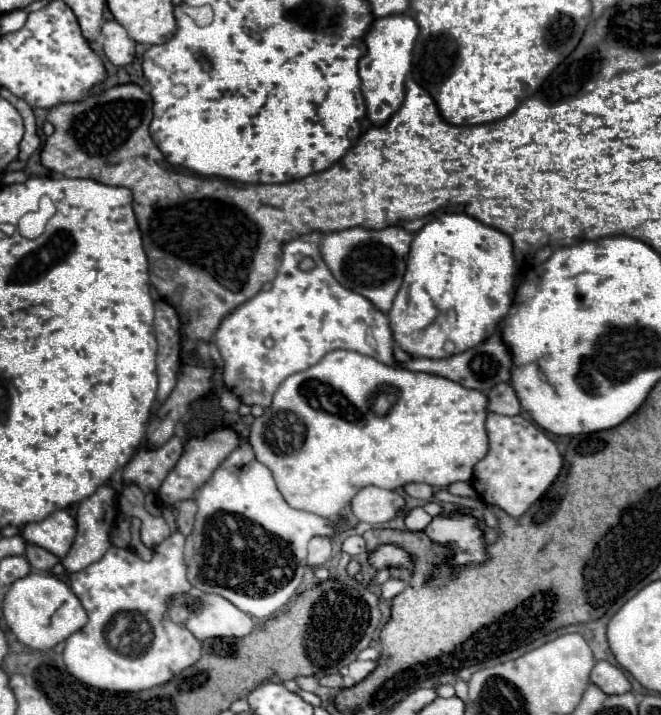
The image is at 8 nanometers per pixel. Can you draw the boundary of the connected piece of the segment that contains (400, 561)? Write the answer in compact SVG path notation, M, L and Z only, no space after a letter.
M386 544L386 546L378 546L368 562L374 566L374 568L390 568L390 566L408 566L410 564L410 556L406 550L398 548L398 546L392 546L392 544Z

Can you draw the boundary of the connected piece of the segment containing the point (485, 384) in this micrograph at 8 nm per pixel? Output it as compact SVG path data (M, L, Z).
M496 332L490 340L486 340L484 344L466 350L462 354L444 358L444 360L432 360L432 358L414 358L410 362L404 364L404 368L412 370L412 372L428 372L428 374L436 374L436 376L444 376L452 382L458 382L466 388L474 388L480 392L488 392L490 388L494 388L500 382L510 382L510 370L512 370L512 356L508 354L500 332Z

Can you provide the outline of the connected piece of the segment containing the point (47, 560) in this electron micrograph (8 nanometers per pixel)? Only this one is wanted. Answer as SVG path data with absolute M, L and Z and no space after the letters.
M28 544L28 546L26 546L26 554L24 554L24 556L28 558L28 562L30 562L32 568L42 570L42 572L52 570L54 564L58 562L58 558L56 558L52 552L48 552L48 550L40 548L40 546L34 546L34 544Z

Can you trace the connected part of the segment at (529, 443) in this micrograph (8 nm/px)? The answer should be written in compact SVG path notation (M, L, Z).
M490 412L486 420L490 450L474 466L472 486L488 506L500 506L510 516L522 516L556 480L562 456L556 444L524 416L500 416Z

